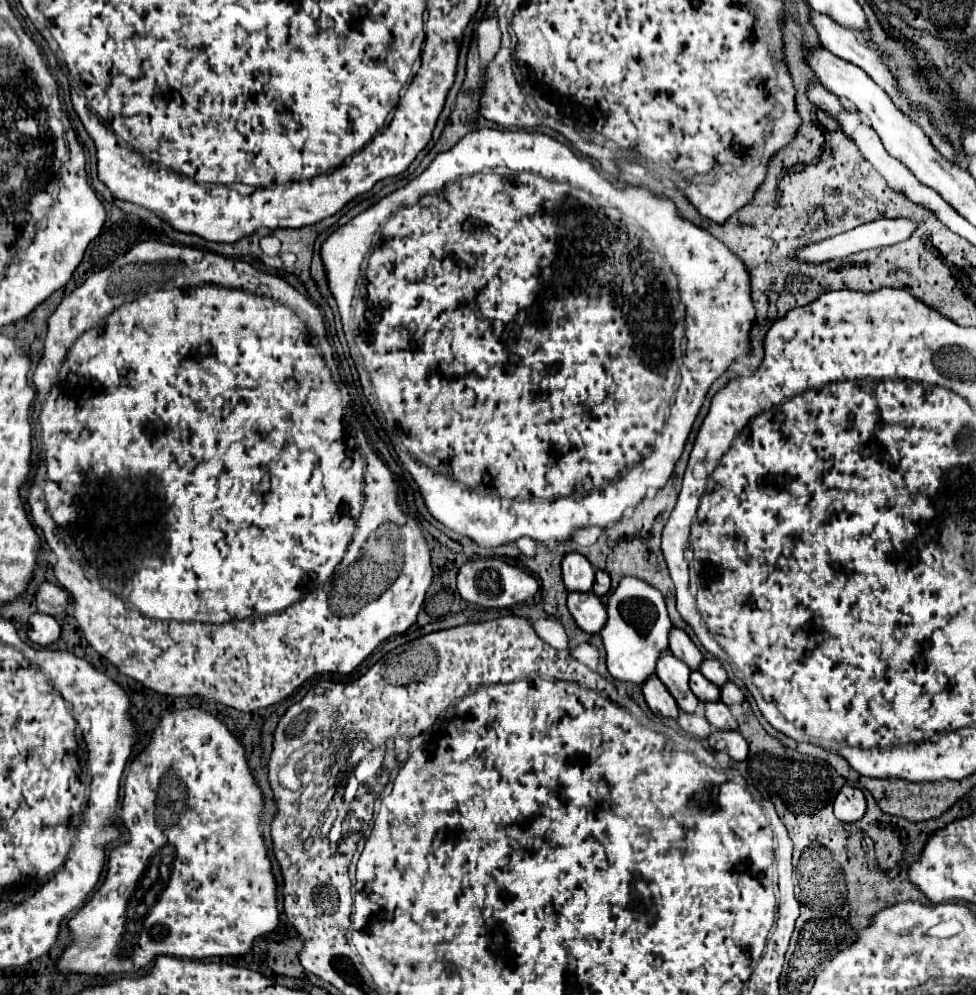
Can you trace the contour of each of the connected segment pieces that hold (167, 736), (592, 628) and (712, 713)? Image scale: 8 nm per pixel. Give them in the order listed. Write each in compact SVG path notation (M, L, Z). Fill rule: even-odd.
M183 708L183 710L163 712L149 736L149 744L129 762L125 786L127 786L127 798L123 796L123 802L119 808L119 818L123 822L123 828L127 830L125 840L119 846L109 850L109 868L103 884L93 892L91 900L87 900L85 906L67 922L71 944L57 958L55 968L59 974L97 974L97 976L135 974L137 970L149 966L157 956L165 956L165 954L177 956L177 958L183 956L189 960L203 960L211 956L241 956L253 948L255 938L269 936L279 928L279 912L277 912L277 896L275 896L277 882L271 872L271 862L267 860L265 842L261 834L261 824L265 816L263 792L249 768L249 760L241 738L229 732L225 722L221 722L205 708Z
M573 592L567 598L567 606L577 626L587 634L599 634L607 622L607 610L593 592Z
M707 702L705 718L715 730L737 730L737 722L733 720L729 708L723 702Z

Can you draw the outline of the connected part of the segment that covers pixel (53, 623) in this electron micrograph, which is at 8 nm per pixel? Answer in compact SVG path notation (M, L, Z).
M33 614L29 618L29 630L27 630L27 636L33 644L39 644L43 648L55 644L61 636L61 626L57 624L57 620L49 614Z

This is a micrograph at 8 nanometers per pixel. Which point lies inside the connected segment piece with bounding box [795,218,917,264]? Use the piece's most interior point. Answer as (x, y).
(884, 232)

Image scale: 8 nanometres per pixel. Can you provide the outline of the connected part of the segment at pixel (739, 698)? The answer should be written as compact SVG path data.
M727 682L723 688L721 688L721 700L731 706L731 704L743 704L745 702L745 696L743 692L733 684L733 682Z

